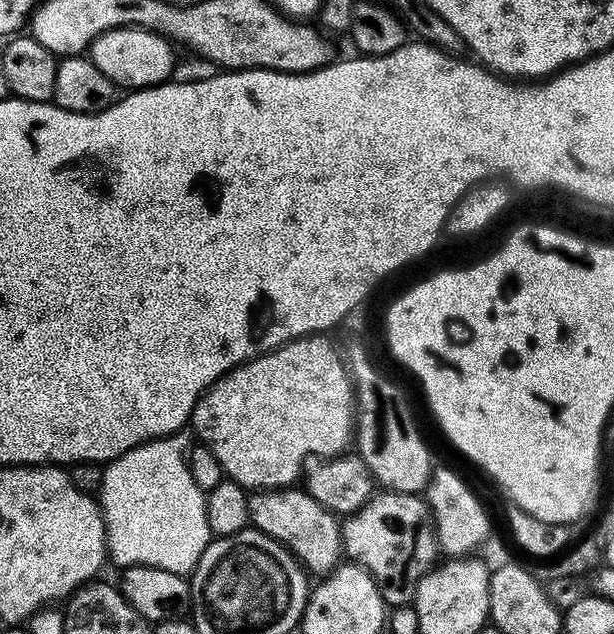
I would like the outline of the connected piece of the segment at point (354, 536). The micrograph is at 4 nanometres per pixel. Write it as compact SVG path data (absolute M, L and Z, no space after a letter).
M386 490L374 493L358 511L342 521L340 536L344 555L375 578L384 605L404 608L414 601L415 573L411 562L423 544L419 532L429 521L430 508L424 497Z

